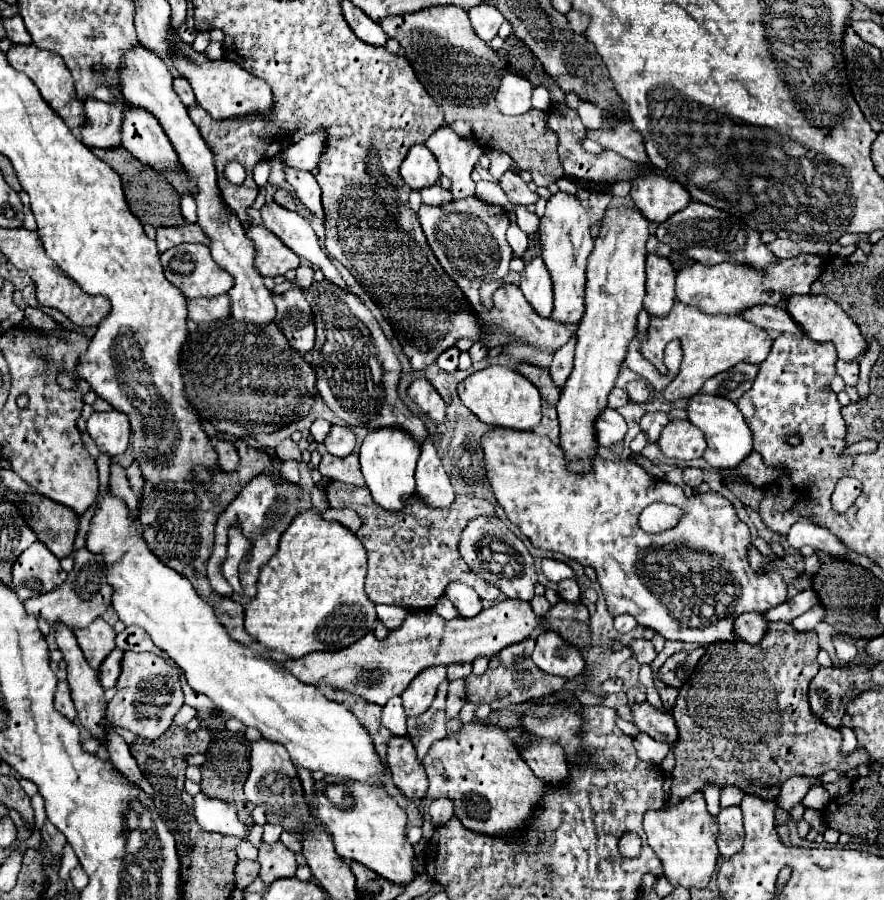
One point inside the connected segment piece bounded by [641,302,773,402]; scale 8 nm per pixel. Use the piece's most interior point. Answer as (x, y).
(711, 344)

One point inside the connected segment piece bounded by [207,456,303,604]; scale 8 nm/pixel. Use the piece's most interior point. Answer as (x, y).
(266, 506)

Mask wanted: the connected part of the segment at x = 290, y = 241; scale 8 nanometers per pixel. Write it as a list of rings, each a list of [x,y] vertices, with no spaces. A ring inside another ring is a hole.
[[[267,202],[261,208],[261,218],[265,228],[269,228],[275,236],[279,236],[291,250],[295,250],[297,256],[309,260],[313,268],[321,268],[329,282],[349,290],[347,284],[341,280],[337,268],[327,260],[327,254],[323,252],[313,228],[307,224],[307,220],[301,214],[289,212],[277,202]]]

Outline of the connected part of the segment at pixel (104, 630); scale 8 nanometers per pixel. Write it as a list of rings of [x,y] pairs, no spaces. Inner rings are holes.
[[[97,618],[83,630],[75,630],[75,638],[77,638],[79,648],[85,654],[85,660],[95,670],[99,668],[103,658],[115,648],[115,642],[113,642],[115,632],[103,618]]]

